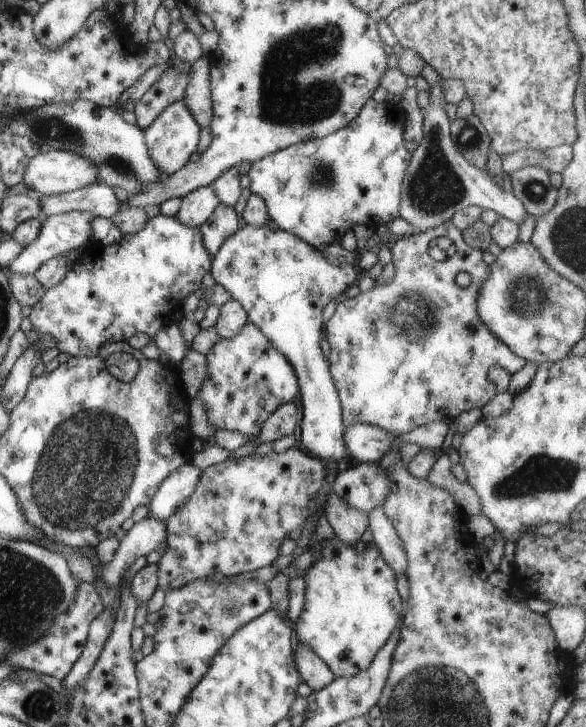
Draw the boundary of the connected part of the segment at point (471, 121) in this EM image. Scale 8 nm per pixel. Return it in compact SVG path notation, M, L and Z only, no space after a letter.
M477 115L454 120L451 124L451 136L456 149L466 161L478 169L486 169L491 137Z

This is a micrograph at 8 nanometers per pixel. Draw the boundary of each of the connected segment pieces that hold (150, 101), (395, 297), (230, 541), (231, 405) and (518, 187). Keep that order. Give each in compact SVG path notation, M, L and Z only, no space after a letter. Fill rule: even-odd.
M172 56L170 60L175 66L167 71L159 82L156 82L140 99L136 100L136 108L134 113L136 114L136 123L140 129L148 129L154 120L175 101L178 101L181 97L185 96L185 89L189 84L189 68L190 65L180 61L178 57Z
M449 219L447 222L436 226L435 228L424 231L417 235L403 236L400 238L394 248L392 248L392 261L396 267L394 278L386 284L376 284L374 288L368 292L361 292L356 298L347 299L342 297L338 299L338 307L334 316L325 324L326 334L328 335L328 342L330 343L330 357L328 358L329 370L331 378L333 379L339 400L341 401L341 416L345 427L353 423L363 423L379 427L386 430L392 435L402 435L412 431L415 428L429 424L429 422L451 422L456 416L464 411L483 408L496 394L498 394L497 387L488 381L489 369L498 364L502 366L510 376L519 372L527 363L521 357L512 352L508 345L502 343L492 332L483 324L480 314L478 313L478 296L481 294L481 289L484 287L486 280L490 277L489 265L483 260L484 251L471 248L464 242L462 231L452 224ZM444 237L454 243L456 247L456 254L452 258L446 258L443 262L436 262L428 253L430 241ZM465 272L472 278L468 288L461 288L456 284L456 276L458 273Z
M291 447L266 456L246 456L227 460L206 468L190 499L166 521L168 550L158 560L159 586L164 592L176 589L199 577L213 575L230 577L272 566L281 556L280 546L289 534L302 527L314 514L316 502L323 490L326 464L317 457Z
M248 322L237 336L221 339L214 344L205 358L208 360L208 377L198 395L209 409L211 423L214 423L214 427L218 429L239 431L256 438L270 414L280 404L293 401L298 394L298 378L293 365L273 346L268 336L253 323Z
M525 167L509 175L513 194L524 204L528 215L540 219L557 204L559 189L552 186L551 174L544 168Z

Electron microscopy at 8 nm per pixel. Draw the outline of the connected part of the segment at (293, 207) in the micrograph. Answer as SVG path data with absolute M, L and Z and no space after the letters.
M370 98L369 102L362 108L362 111L352 120L346 127L340 128L327 136L306 140L289 148L284 148L279 152L267 155L265 158L258 159L252 163L252 169L249 172L250 177L250 191L257 196L260 196L264 203L267 205L269 218L272 219L278 228L292 234L298 239L304 240L307 244L310 244L314 249L320 250L324 258L330 263L337 263L342 265L345 263L355 264L354 258L359 254L357 252L344 251L341 246L341 239L345 236L346 231L352 229L354 224L386 224L389 225L395 218L399 217L401 208L401 191L404 176L411 162L412 154L405 148L405 141L403 138L405 132L406 114L405 110L398 104L392 104L388 102L376 102L373 98Z

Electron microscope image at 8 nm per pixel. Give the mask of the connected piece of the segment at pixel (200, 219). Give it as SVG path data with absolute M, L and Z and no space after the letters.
M207 185L184 196L177 220L186 227L200 227L221 204L211 185Z

